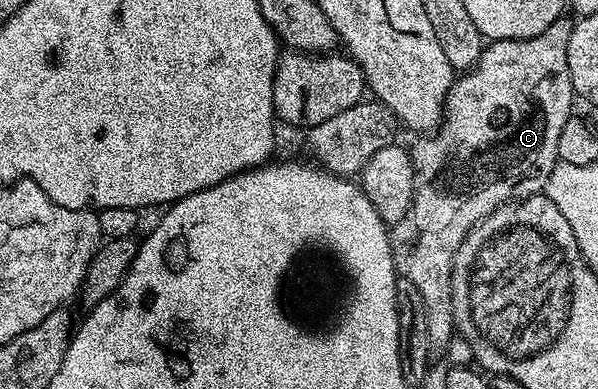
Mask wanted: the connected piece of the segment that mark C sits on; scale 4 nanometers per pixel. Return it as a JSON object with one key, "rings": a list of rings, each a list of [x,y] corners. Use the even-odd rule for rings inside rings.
{"rings":[[[566,20],[554,22],[540,36],[531,38],[521,38],[520,40],[500,40],[499,42],[491,41],[483,49],[478,58],[478,62],[469,70],[459,73],[450,85],[450,91],[446,97],[446,105],[442,108],[442,123],[437,130],[427,133],[419,140],[415,146],[409,147],[412,168],[414,169],[414,199],[410,202],[408,212],[400,221],[393,223],[389,231],[390,247],[394,257],[394,269],[409,285],[413,286],[422,304],[421,313],[424,315],[426,325],[426,335],[430,341],[430,349],[434,352],[445,351],[446,346],[454,337],[454,317],[452,316],[452,304],[450,303],[450,293],[452,292],[452,264],[454,263],[454,252],[460,248],[460,244],[466,239],[466,233],[473,228],[477,222],[487,218],[492,211],[497,210],[499,206],[505,206],[513,203],[515,200],[528,198],[532,194],[539,193],[546,185],[549,174],[558,160],[558,149],[556,144],[560,141],[560,132],[564,124],[572,117],[570,110],[576,103],[576,95],[572,88],[572,72],[568,72],[568,40],[570,39],[571,23]]]}

